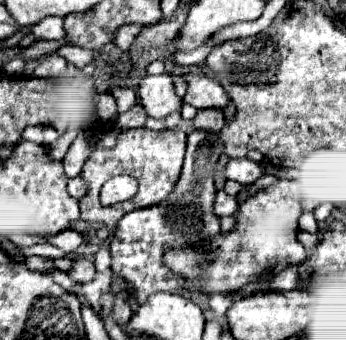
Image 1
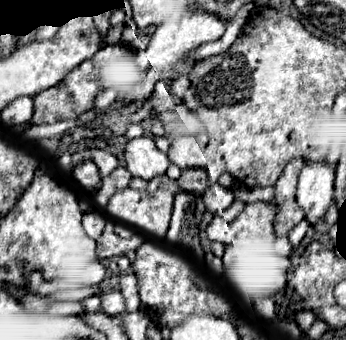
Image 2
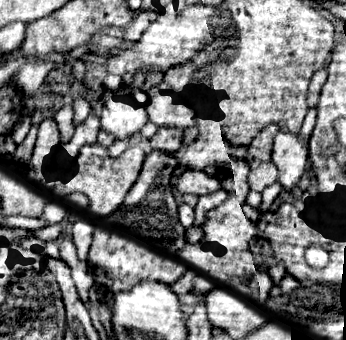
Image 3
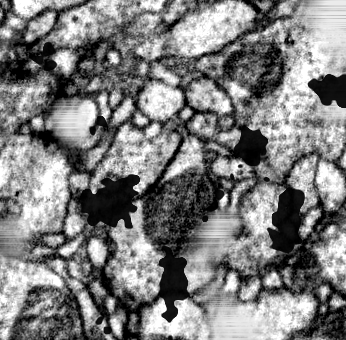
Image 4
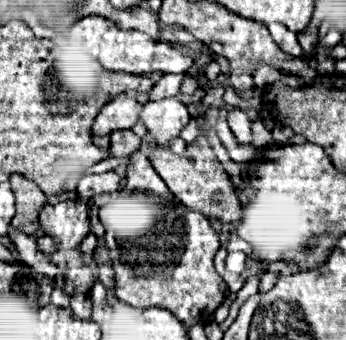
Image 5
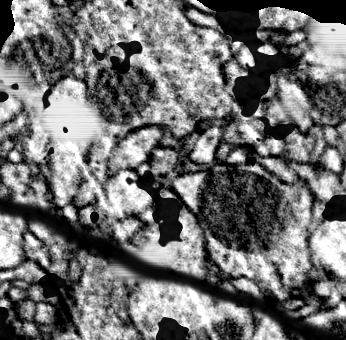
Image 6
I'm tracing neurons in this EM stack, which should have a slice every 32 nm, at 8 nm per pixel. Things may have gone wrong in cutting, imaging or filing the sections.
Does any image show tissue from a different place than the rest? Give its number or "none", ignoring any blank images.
none

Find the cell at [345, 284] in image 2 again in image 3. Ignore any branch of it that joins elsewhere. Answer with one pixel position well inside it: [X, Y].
[318, 258]

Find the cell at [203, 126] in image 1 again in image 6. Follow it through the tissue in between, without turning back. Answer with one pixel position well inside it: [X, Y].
[163, 159]

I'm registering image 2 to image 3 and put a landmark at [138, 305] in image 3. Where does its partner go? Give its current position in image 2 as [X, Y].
[196, 339]

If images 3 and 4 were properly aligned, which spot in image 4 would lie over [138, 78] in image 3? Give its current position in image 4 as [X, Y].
[172, 63]

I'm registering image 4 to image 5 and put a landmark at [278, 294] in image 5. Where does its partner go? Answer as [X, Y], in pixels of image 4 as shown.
[52, 282]

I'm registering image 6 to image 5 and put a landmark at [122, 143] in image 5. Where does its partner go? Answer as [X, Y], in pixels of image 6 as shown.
[159, 158]

